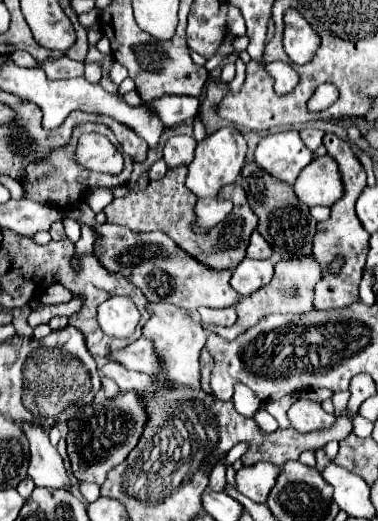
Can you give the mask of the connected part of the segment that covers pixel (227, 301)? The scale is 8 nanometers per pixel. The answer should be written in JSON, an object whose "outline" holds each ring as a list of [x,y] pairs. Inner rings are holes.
{"outline":[[[112,223],[96,225],[96,231],[100,233],[100,241],[94,245],[94,253],[102,265],[108,271],[122,273],[152,303],[166,301],[194,313],[198,307],[232,307],[240,299],[240,295],[230,287],[232,271],[212,271],[204,263],[198,263],[198,259],[190,257],[186,251],[178,249],[176,243],[160,231],[134,233],[122,225]]]}

